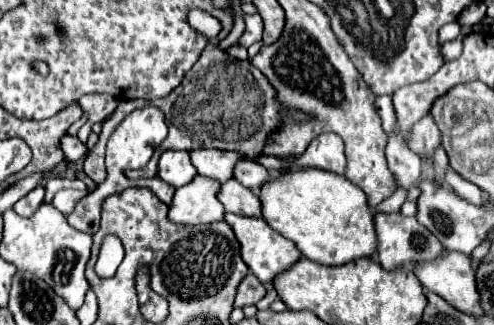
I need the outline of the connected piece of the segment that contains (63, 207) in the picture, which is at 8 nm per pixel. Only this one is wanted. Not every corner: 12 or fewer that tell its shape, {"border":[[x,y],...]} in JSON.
{"border":[[63,189],[53,207],[63,215],[73,211],[89,189]]}

